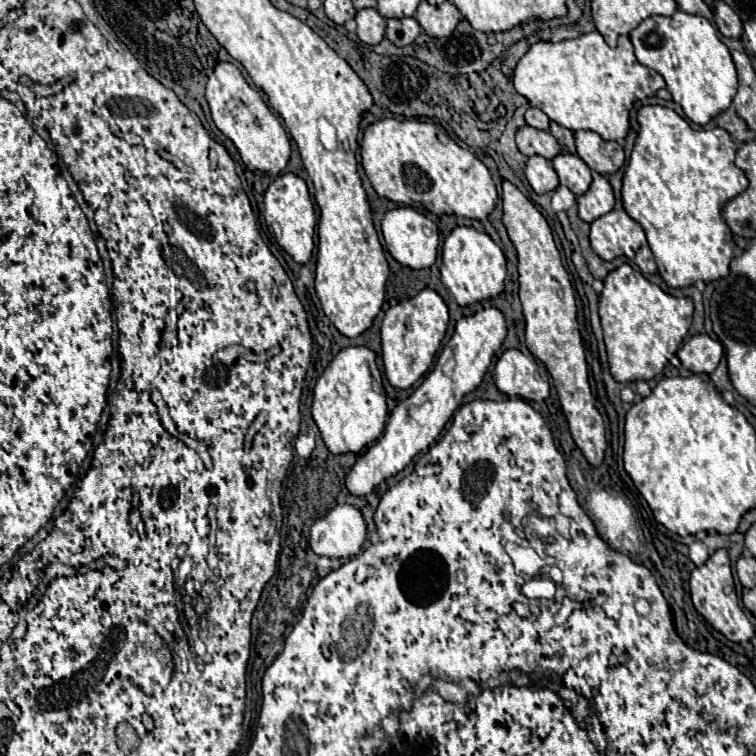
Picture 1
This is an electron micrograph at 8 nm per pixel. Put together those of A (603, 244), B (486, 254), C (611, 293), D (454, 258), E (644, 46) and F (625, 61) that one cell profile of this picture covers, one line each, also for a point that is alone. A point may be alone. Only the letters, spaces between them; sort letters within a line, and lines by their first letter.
A
B D
C
E
F

